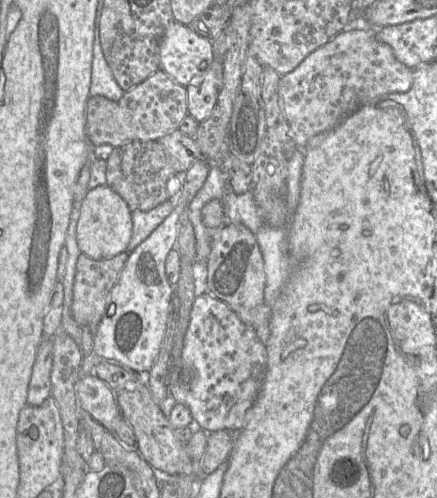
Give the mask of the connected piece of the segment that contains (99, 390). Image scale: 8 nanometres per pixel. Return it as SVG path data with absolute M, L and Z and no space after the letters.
M88 375L75 384L79 406L93 419L114 433L123 417L117 404L115 392L99 377Z

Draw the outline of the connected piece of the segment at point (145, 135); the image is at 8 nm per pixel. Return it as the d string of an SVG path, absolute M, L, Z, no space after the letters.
M159 69L142 83L124 92L118 101L111 101L104 96L89 97L85 132L91 147L108 144L115 148L131 141L159 141L179 129L187 115L186 87L179 85Z

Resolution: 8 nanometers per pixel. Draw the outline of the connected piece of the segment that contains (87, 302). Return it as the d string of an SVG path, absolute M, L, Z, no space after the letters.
M122 252L111 259L94 260L81 253L77 261L77 271L73 286L72 315L81 327L96 329L106 313L106 302L112 288L129 258L129 252Z

